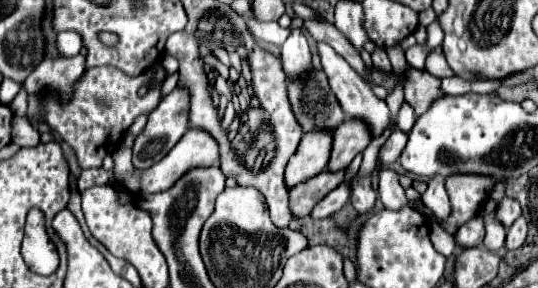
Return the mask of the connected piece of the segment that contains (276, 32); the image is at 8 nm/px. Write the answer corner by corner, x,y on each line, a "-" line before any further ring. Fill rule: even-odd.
253,17
247,19
247,23
259,41
265,41
265,43
271,43
277,47
283,45
283,41
291,35
291,29
283,29
279,23
259,23

